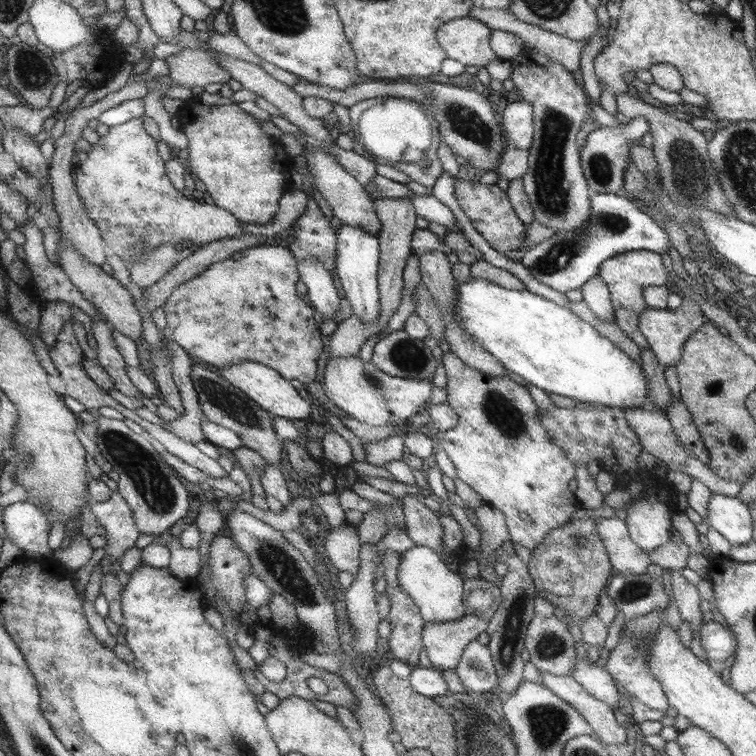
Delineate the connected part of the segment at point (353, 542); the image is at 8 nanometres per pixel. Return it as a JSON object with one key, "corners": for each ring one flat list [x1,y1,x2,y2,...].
{"corners":[[350,523,332,527,325,543,329,565,334,571,350,572,356,577,361,544,356,528]]}

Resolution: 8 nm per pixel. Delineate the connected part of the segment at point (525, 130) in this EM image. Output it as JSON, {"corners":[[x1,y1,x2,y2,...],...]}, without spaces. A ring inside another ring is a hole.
{"corners":[[526,100,503,106,503,125,506,140,520,150,529,150,534,140,533,106]]}

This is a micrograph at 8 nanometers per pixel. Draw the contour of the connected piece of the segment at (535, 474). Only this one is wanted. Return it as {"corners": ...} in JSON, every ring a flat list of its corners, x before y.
{"corners":[[452,352,445,354,442,364,447,376,446,402,458,413,458,424,446,432,435,432,435,445,448,454,458,470,458,478,478,493,484,504,504,512,510,527,510,540,533,551,552,530,568,524,572,514,581,508,569,488,570,480,576,477,576,467,560,445,550,442,546,427,538,419,538,407,524,386,512,382,508,376,494,378,482,374,480,370,466,366]]}

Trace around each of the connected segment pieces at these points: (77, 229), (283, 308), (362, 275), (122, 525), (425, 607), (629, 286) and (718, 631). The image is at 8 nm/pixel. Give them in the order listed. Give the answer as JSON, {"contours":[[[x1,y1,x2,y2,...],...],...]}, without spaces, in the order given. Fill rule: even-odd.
{"contours":[[[138,81,126,84,120,90,109,93,91,106,72,109,70,117,65,120,66,126,62,136,54,140,55,150,50,161,49,182,52,185,55,210,60,218,59,230,62,233,61,240,68,247,78,250,78,254,82,254,82,258,86,258,88,262,92,262,92,264,98,266,102,266,106,262,106,256,109,254,109,251,106,248,105,240,103,239,101,230,98,229,97,223,92,218,89,218,88,210,84,208,83,202,78,197,74,170,71,169,75,152,75,142,81,137,83,128,88,126,90,120,100,117,100,114,106,109,126,102,126,100,142,99,148,93,150,93,150,89,147,88,146,81]],[[283,243,261,245,236,252,227,260,212,264,203,274,200,274,173,289,172,295,170,295,170,298,163,306,165,317,167,318,167,330,170,332,170,338,179,346,182,346,182,349,186,350,190,357,199,358,202,361,202,364,208,364,216,371,222,367,228,367,228,365,232,365,232,363,258,362,264,364,264,366,272,367,272,369,277,370,278,373,284,375,287,379,298,379,300,382,303,382,304,385,307,385,312,382,312,380,316,378,316,374,318,374,316,362,318,362,320,354,323,354,324,352,324,344,322,344,322,336,320,336,320,332,318,332,318,328,316,328,314,310,308,308,308,306,298,298,298,294,296,294,296,282,299,280,301,280,301,278,297,268,295,255,288,250]],[[342,225,337,230,337,271,345,297,350,302,352,313,360,322,372,324,380,316,380,270,381,248,376,236,357,227]],[[118,489,111,492,106,502,93,502,92,505,96,520,106,530,107,543,104,547,106,553,101,563,102,574,105,577,112,574,118,576,118,571,112,573,109,568,111,563,122,560,124,552,135,546,141,531,138,530,137,522,134,521,133,510,130,509,125,497,119,493]],[[412,546,402,553,400,566,398,566,398,582,402,590,414,599,421,610,425,622,452,622,466,616,466,610,462,606,464,596,464,584,458,574,452,572,452,568,446,566,441,555,427,546]],[[646,250,623,253,604,262,598,276,609,287,609,294,616,307,628,308,639,315,647,308,642,290,650,286,664,286,670,278,662,260,662,255]],[[715,621,704,622,700,634,702,648,710,661,721,664,736,652,736,637,728,627]]]}

